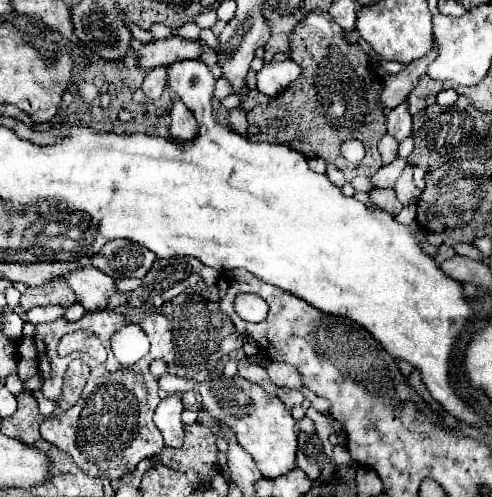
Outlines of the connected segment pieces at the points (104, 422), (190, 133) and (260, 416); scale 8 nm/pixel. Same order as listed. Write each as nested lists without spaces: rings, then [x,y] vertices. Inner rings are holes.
[[[72,353],[67,356],[68,358],[81,359],[91,367],[91,363],[95,365],[105,365],[107,373],[113,373],[113,385],[115,389],[93,389],[93,393],[89,393],[89,397],[81,397],[81,399],[64,413],[50,417],[43,421],[41,425],[41,435],[45,437],[45,441],[53,443],[55,447],[59,447],[61,451],[65,451],[73,461],[75,465],[87,473],[89,477],[105,477],[109,481],[119,481],[125,473],[133,471],[137,467],[139,461],[147,459],[147,457],[153,457],[157,455],[165,443],[163,443],[163,437],[159,433],[155,423],[153,422],[153,414],[157,409],[158,404],[161,402],[159,397],[159,385],[155,377],[151,377],[149,373],[149,365],[151,361],[145,361],[145,357],[141,361],[137,361],[135,365],[131,367],[115,367],[117,361],[113,359],[113,355],[109,353],[109,361],[98,364],[94,359],[85,353]]]
[[[175,101],[173,109],[171,109],[169,137],[177,145],[183,145],[183,143],[193,141],[197,137],[197,129],[199,129],[199,125],[197,125],[193,113],[189,109],[185,109],[185,105],[181,105],[181,101]]]
[[[215,377],[197,385],[203,397],[205,411],[215,423],[225,423],[235,433],[241,447],[253,457],[263,477],[279,477],[295,469],[297,455],[297,431],[291,411],[275,395],[265,393],[259,385],[245,381],[243,377]]]

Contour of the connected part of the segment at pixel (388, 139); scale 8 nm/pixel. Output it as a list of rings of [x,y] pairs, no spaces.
[[[388,133],[380,139],[378,150],[381,155],[382,165],[387,165],[398,157],[398,145],[399,142]]]

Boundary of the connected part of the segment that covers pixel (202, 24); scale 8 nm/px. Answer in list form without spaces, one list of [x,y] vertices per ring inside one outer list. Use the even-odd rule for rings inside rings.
[[[215,10],[201,13],[194,18],[194,22],[202,29],[211,28],[217,20],[218,18]]]

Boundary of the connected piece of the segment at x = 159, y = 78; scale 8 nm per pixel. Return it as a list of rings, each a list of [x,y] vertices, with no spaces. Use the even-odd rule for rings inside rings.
[[[157,67],[157,69],[153,69],[153,71],[145,77],[145,81],[143,81],[143,85],[141,85],[147,101],[159,99],[165,87],[167,87],[167,67]]]

